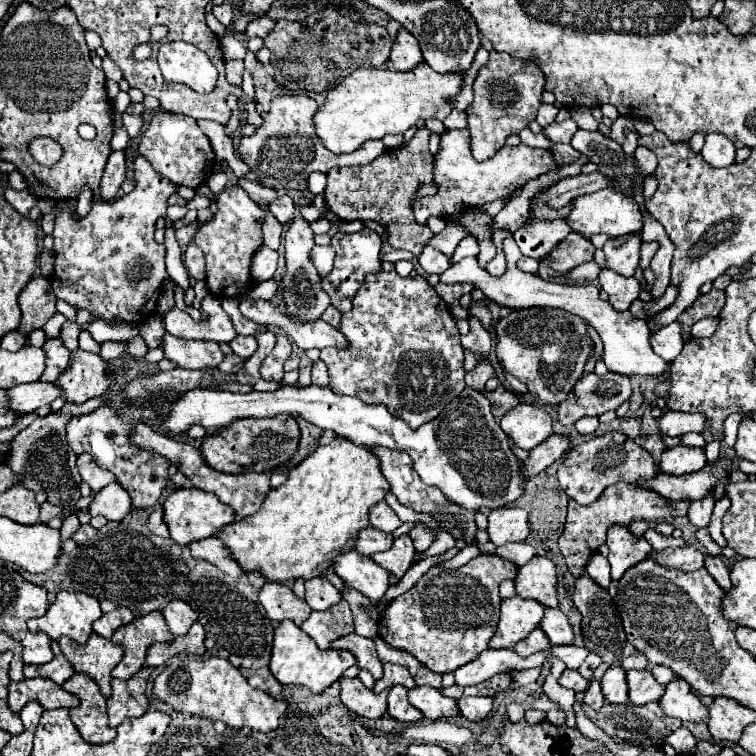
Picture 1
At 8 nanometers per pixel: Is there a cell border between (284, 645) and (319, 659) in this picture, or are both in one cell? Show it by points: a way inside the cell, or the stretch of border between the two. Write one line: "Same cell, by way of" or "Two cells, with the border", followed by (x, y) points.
Same cell, by way of (305, 651)

